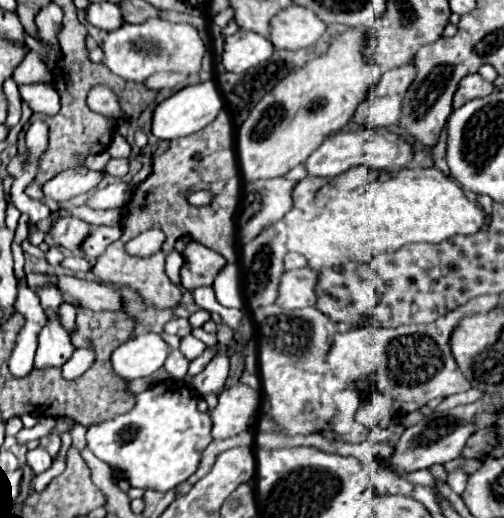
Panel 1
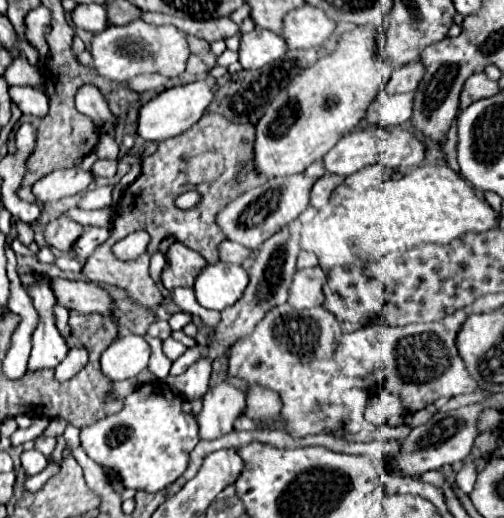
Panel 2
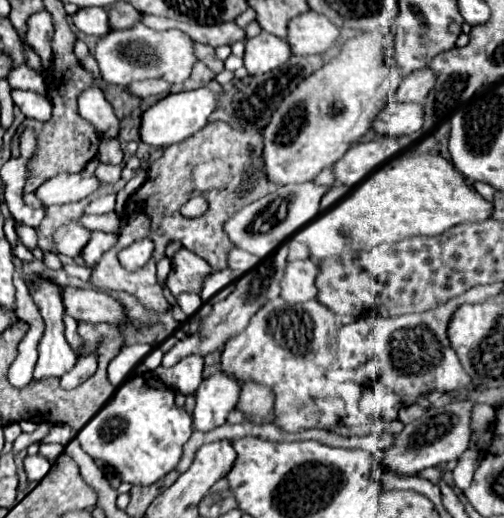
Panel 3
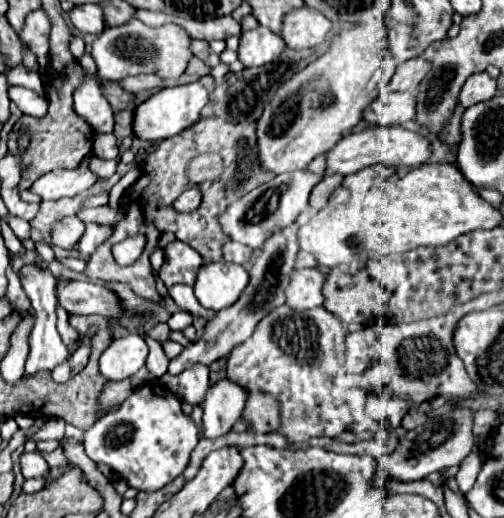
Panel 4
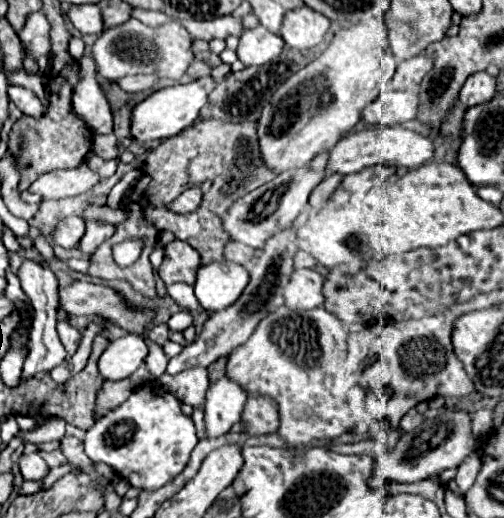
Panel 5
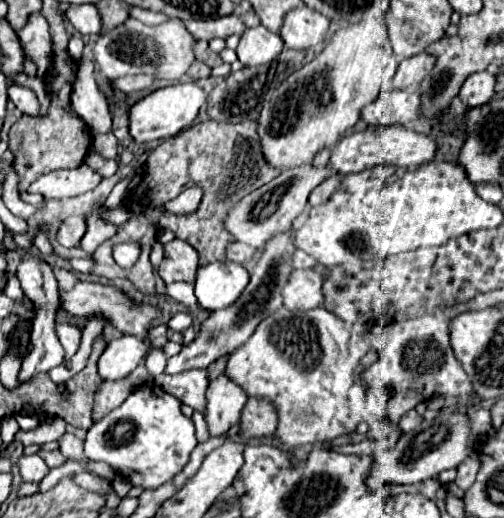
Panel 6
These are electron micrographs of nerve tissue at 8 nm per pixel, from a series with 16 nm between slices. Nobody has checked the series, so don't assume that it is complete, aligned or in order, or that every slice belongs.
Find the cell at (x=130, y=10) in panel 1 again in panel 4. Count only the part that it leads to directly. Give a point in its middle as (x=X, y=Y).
(x=116, y=12)

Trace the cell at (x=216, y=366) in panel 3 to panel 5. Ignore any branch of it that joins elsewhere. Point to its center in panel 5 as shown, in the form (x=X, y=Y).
(x=218, y=369)

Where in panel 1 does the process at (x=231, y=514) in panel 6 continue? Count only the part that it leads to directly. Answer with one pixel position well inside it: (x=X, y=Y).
(x=239, y=507)

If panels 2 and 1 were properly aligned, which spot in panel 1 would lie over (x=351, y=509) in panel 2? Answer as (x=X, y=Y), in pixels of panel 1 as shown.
(x=340, y=510)

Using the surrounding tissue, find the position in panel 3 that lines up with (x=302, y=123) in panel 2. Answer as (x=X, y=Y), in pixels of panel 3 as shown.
(x=309, y=131)

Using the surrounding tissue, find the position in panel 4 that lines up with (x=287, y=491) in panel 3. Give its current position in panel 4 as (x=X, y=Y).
(x=293, y=498)

